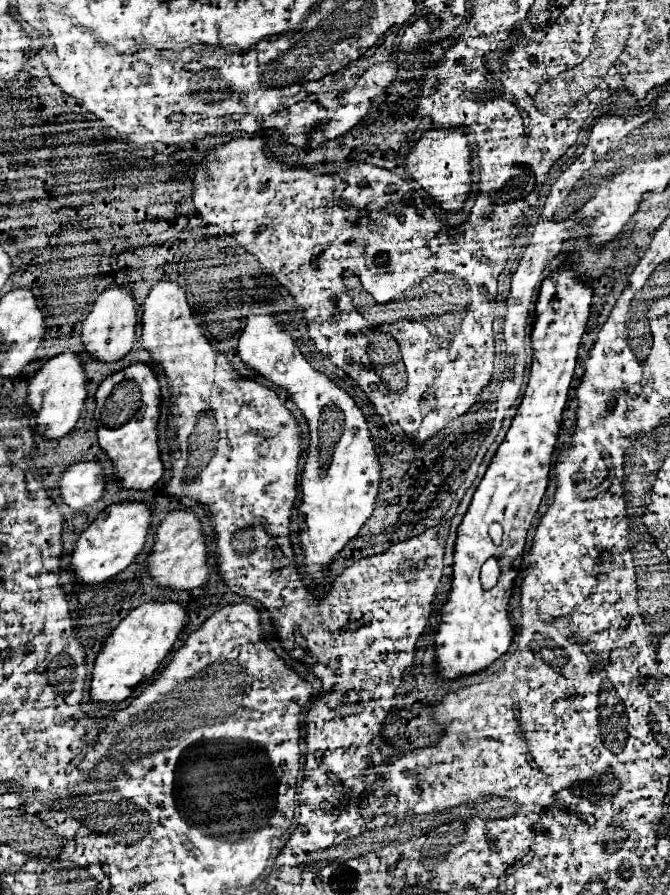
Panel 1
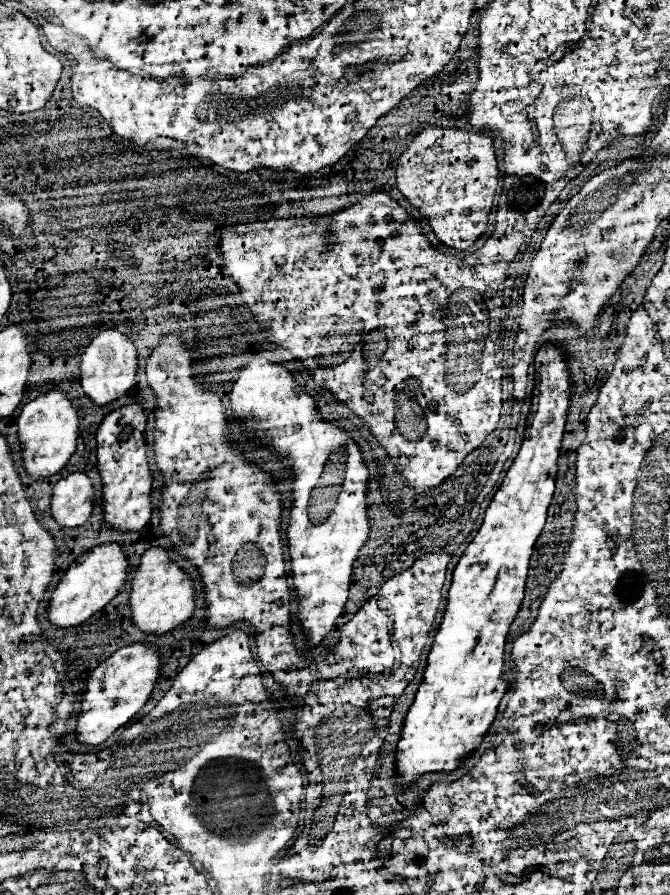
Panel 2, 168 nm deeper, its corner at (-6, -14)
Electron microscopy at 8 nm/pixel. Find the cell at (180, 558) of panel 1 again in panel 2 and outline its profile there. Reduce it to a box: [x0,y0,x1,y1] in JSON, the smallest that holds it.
[131,548,195,634]

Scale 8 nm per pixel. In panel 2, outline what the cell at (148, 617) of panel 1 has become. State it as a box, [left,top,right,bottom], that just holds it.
[73,644,159,746]

